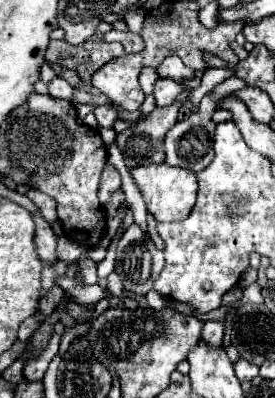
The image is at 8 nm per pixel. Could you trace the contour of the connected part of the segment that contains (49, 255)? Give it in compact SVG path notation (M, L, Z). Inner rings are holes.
M32 215L34 225L36 225L36 235L34 235L34 245L38 251L38 257L44 263L54 263L54 251L56 251L56 235L50 229L50 225L46 225L46 219L40 215Z

